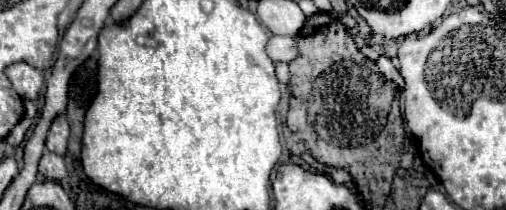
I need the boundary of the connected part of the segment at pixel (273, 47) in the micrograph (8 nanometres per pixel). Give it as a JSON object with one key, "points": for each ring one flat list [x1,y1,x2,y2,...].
{"points":[[272,36,268,42,268,56,274,62,292,62,298,56,298,44,292,36]]}

